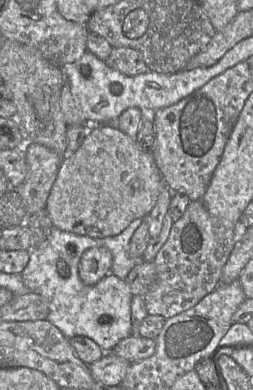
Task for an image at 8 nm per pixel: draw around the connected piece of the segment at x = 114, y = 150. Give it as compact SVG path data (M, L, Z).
M89 125L79 149L63 158L57 178L47 199L46 212L53 226L62 231L91 238L120 234L135 219L147 217L154 208L165 185L152 152L143 150L132 138L115 125Z

